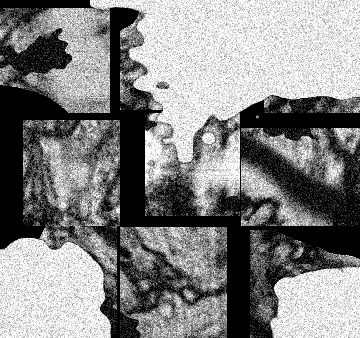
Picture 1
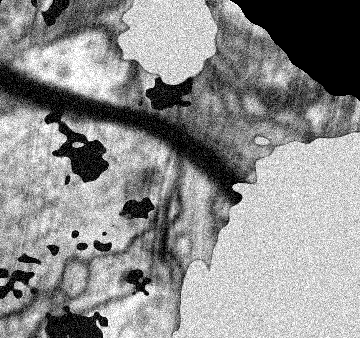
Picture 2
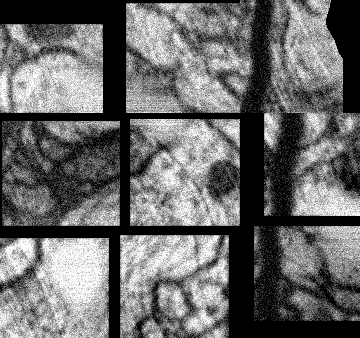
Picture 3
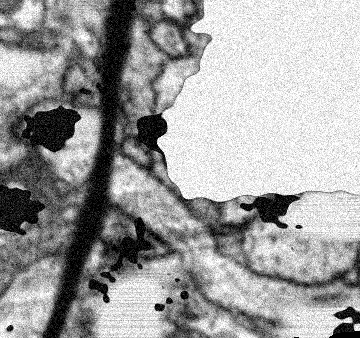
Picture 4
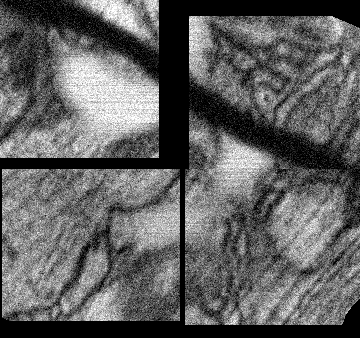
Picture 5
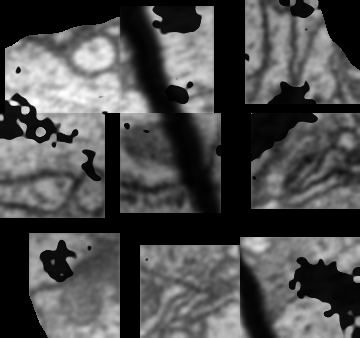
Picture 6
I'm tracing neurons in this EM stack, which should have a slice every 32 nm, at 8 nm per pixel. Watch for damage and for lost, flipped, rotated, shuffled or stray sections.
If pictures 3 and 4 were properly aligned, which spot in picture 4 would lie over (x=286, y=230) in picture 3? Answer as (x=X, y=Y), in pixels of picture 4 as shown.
(x=91, y=106)

